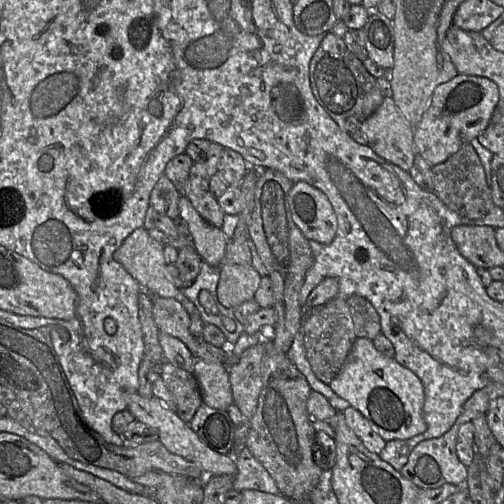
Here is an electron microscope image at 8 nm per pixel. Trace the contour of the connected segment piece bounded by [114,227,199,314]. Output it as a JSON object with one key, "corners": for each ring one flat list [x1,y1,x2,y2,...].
{"corners":[[144,228,135,229,114,252,114,259,139,283,142,290,148,290,153,296,173,298,180,302,188,314,199,314,194,304,178,289,166,275,164,246,152,239]]}

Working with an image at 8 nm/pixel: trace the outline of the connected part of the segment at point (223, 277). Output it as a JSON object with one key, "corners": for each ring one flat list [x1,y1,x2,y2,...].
{"corners":[[226,261,220,267,217,296,220,303,234,309,254,298,261,276,252,265,238,265]]}

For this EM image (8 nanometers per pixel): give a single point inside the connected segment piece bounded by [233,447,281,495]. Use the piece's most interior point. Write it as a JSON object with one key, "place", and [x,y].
{"place":[251,475]}

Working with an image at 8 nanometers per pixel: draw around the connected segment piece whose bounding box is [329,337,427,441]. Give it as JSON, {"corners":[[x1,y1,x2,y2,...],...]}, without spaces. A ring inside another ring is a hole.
{"corners":[[356,338,342,369,329,385,338,396,344,398,350,403,350,406,359,410,385,441,409,439,422,434,427,429,427,424,423,418,425,393,421,380,394,358,387,357,379,352,373,341,368,338]]}

